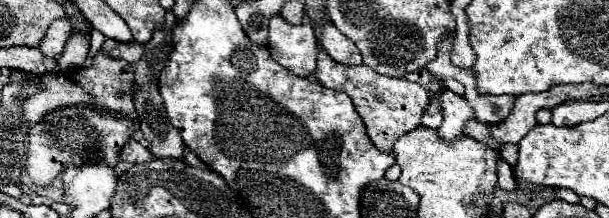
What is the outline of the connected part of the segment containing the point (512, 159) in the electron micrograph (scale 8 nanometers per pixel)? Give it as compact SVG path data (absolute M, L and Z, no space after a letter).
M503 144L503 146L501 146L501 158L503 158L507 164L515 166L515 164L517 164L517 158L519 158L519 148L517 148L517 144Z

